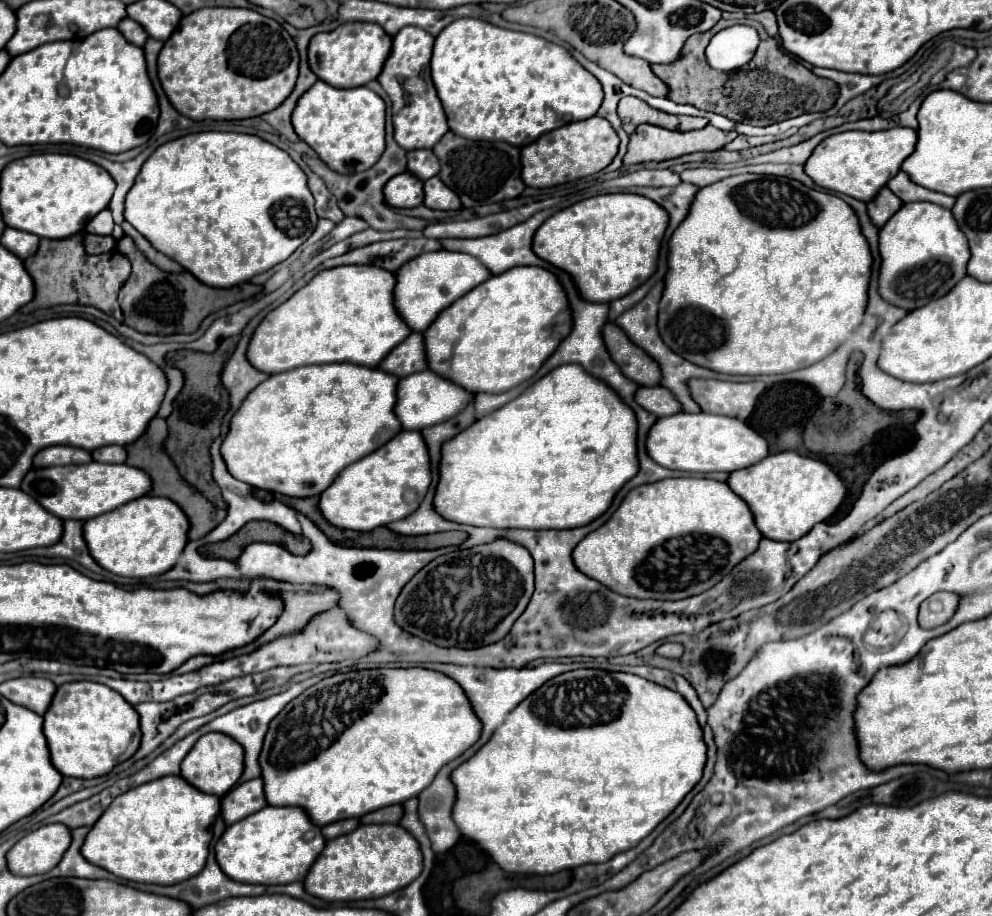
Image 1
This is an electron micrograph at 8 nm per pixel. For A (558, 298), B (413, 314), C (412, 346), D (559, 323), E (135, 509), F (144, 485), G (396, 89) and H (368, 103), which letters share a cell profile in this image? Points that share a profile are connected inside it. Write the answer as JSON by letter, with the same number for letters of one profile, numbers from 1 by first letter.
{"A":1,"B":2,"C":3,"D":1,"E":4,"F":5,"G":6,"H":7}

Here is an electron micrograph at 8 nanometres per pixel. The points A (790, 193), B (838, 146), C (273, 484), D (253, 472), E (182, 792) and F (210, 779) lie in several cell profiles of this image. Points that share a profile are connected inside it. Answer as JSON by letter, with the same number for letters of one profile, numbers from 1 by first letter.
{"A":1,"B":2,"C":3,"D":3,"E":4,"F":5}

